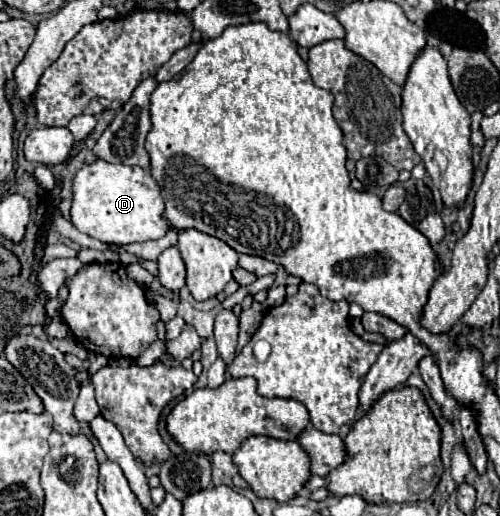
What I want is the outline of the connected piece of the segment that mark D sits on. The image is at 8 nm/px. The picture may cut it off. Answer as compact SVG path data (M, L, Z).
M95 160L83 166L73 180L73 202L71 202L71 222L73 226L101 242L125 246L133 242L147 242L161 238L169 224L163 220L163 198L153 176L139 166L109 164L105 160Z

